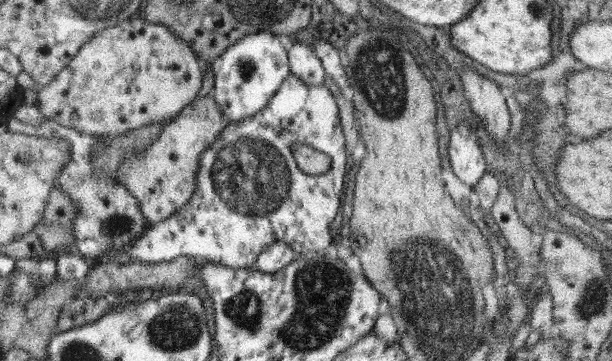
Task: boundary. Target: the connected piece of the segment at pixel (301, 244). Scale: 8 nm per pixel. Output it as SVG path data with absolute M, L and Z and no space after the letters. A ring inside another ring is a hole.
M290 75L284 81L283 86L276 95L267 103L267 107L264 110L258 111L256 115L252 117L240 119L238 122L228 123L226 129L220 132L219 137L216 137L216 141L212 142L212 145L208 146L208 149L204 150L204 154L200 154L200 170L196 172L196 191L192 194L192 197L188 198L188 202L178 210L178 212L172 214L172 217L166 218L163 222L156 222L148 225L145 233L142 236L138 236L136 240L132 240L126 248L124 253L134 259L135 262L145 263L162 263L162 261L174 261L176 257L180 255L194 256L200 259L204 259L207 263L220 264L221 266L228 266L230 268L250 268L252 263L256 263L256 258L267 250L269 246L277 242L283 242L288 246L294 246L302 254L315 253L318 250L328 252L328 245L332 239L330 235L330 223L336 219L338 215L338 209L340 207L340 199L342 199L342 191L344 191L344 175L346 175L346 165L352 163L346 163L346 153L344 153L344 133L342 133L342 125L340 125L340 117L338 117L338 103L334 99L334 95L330 93L330 89L326 89L326 85L322 86L308 86L303 83L303 80L296 75ZM294 143L302 143L304 145L312 146L318 151L324 152L330 155L332 158L332 167L326 171L326 173L320 173L318 175L308 174L300 169L299 164L294 159L292 154L292 145Z

